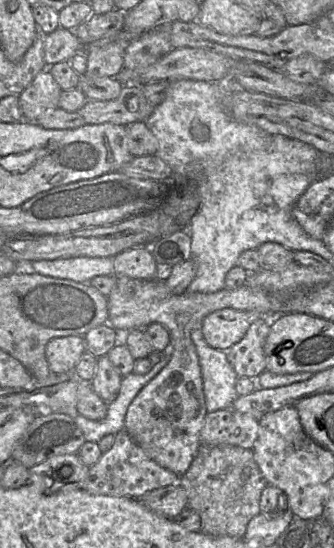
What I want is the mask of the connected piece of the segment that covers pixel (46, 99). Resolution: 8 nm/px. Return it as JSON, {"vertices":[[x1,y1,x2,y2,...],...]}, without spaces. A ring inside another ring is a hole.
{"vertices":[[46,68,19,94,24,120,36,122,44,113,58,108,61,87]]}

